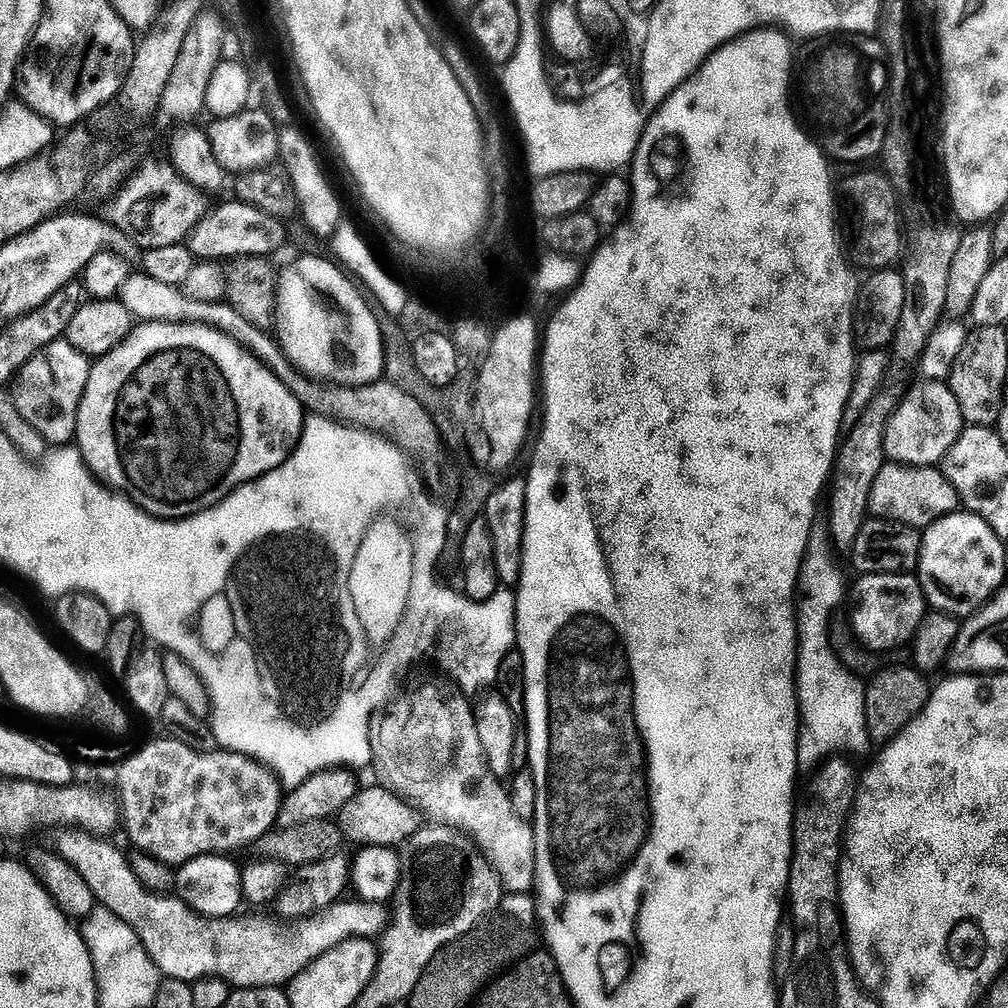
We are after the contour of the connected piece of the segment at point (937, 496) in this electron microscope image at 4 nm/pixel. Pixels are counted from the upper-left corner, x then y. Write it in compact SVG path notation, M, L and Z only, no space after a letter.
M888 462L878 474L878 478L874 479L873 489L869 494L868 512L881 520L900 520L900 511L913 512L912 517L907 517L906 523L912 528L923 530L956 511L952 504L948 504L948 500L960 504L954 486L950 486L948 480L942 479L939 467L903 468Z

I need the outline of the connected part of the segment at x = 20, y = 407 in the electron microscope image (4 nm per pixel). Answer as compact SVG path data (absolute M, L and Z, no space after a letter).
M58 338L53 344L47 344L33 354L16 373L14 387L11 389L13 392L10 400L16 405L18 414L38 432L48 446L68 446L75 441L78 410L92 373L93 361L88 360L86 353L79 352L74 345L67 344L66 341L67 339Z

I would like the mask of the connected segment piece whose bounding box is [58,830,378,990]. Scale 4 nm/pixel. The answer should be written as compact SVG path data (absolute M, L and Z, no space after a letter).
M76 830L72 836L64 836L60 840L59 855L66 863L72 864L74 870L81 875L92 891L95 899L103 907L108 908L127 926L133 928L141 940L142 946L149 958L157 966L161 977L180 979L187 982L201 980L204 976L216 976L225 980L233 989L242 988L278 988L287 986L301 971L315 965L315 960L327 957L328 952L338 948L353 938L368 938L372 935L372 924L376 920L375 903L357 902L345 899L332 904L323 912L317 912L307 919L293 919L285 922L283 919L271 920L268 916L242 916L235 914L227 919L201 916L184 901L172 894L157 894L149 892L138 882L129 857L123 856L118 849L104 838L93 838L87 831Z

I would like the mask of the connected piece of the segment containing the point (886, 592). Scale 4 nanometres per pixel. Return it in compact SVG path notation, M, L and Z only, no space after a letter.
M905 574L902 576L866 576L859 577L860 585L856 588L856 605L850 611L852 628L856 637L877 654L885 654L891 648L899 644L907 645L912 637L916 635L918 626L923 622L926 615L926 601L924 591L920 588L920 581L915 575Z

